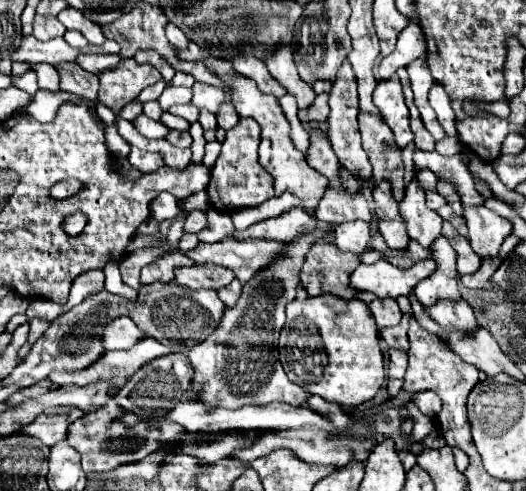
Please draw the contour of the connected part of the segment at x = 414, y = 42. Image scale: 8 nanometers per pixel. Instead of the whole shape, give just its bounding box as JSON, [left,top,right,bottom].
[379,23,427,79]

